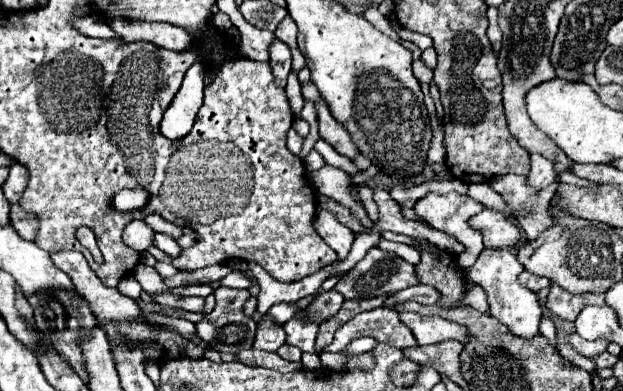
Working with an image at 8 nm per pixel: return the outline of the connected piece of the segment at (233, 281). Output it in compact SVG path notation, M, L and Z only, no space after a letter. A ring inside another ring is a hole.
M232 270L228 276L224 276L224 278L220 280L220 284L222 284L222 286L228 286L228 288L246 288L246 278L234 276L234 274L244 274L244 272Z

